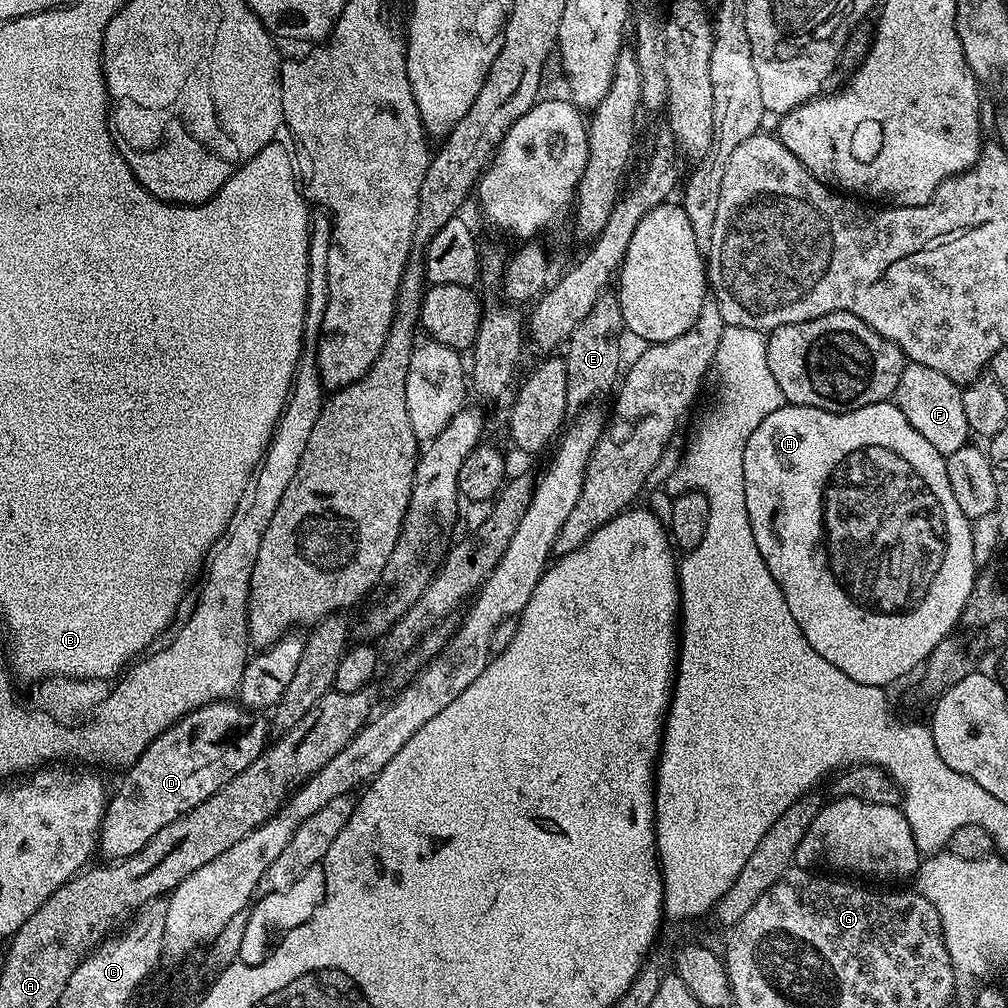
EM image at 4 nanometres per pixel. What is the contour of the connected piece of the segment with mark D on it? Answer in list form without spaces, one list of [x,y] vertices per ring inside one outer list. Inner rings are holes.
[[[218,700],[215,704],[202,705],[189,716],[183,716],[179,722],[170,725],[161,736],[154,738],[150,746],[144,749],[144,753],[135,762],[127,765],[123,773],[124,781],[117,786],[116,793],[111,793],[98,833],[99,855],[104,855],[105,861],[115,862],[130,858],[130,854],[138,854],[138,850],[142,850],[142,846],[146,846],[146,842],[150,842],[150,838],[154,838],[154,834],[162,830],[162,826],[170,826],[174,818],[194,810],[194,806],[206,802],[210,794],[226,786],[230,778],[246,770],[246,766],[257,760],[269,743],[269,721],[260,716],[263,715],[245,710],[239,703]]]

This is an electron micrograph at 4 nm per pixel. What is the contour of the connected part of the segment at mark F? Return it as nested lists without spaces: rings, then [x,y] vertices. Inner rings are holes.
[[[905,363],[902,377],[899,378],[892,396],[914,430],[918,430],[918,434],[941,455],[947,456],[969,443],[968,436],[970,437],[972,431],[962,405],[963,389],[947,378],[946,374],[920,363]]]

